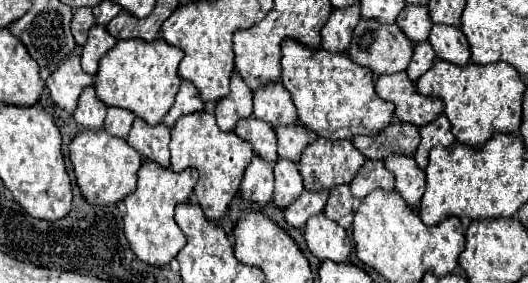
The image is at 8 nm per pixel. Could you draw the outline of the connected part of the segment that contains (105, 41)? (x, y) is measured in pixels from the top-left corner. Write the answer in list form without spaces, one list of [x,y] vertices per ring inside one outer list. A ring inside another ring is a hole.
[[[95,24],[89,30],[87,44],[83,46],[83,52],[81,52],[81,66],[83,66],[83,70],[87,74],[95,76],[95,72],[99,68],[99,60],[109,52],[111,46],[115,46],[115,38],[107,32],[105,26]]]

